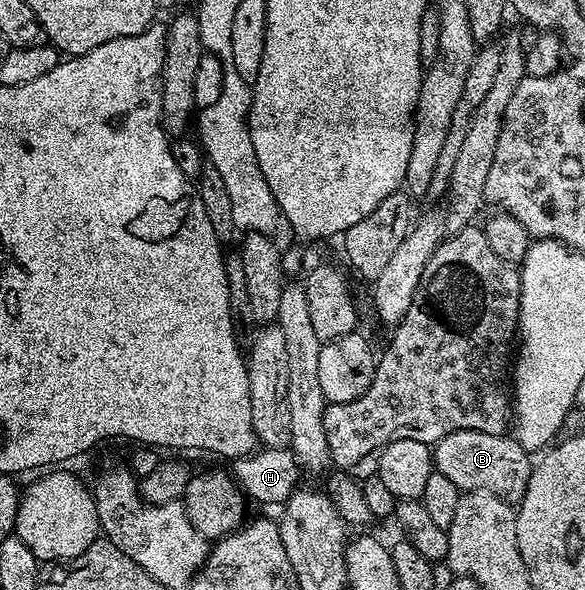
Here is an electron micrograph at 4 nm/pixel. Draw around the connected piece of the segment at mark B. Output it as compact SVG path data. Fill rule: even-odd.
M477 429L451 431L434 444L435 470L445 473L461 493L488 491L515 505L523 498L533 470L533 459L510 434L494 435Z

